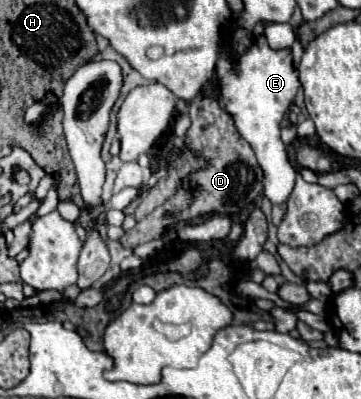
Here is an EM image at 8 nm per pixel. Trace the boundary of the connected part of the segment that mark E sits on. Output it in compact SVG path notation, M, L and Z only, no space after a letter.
M266 36L254 38L252 46L234 58L220 56L216 64L218 76L218 104L234 120L236 132L252 146L256 158L264 170L264 196L272 204L284 204L294 188L296 170L288 160L286 146L280 138L280 120L294 104L300 87L298 68L294 68L292 50L272 50L266 42Z

